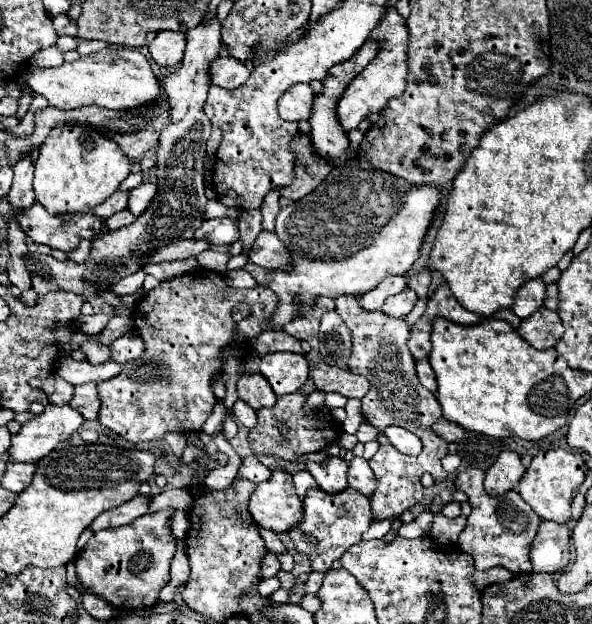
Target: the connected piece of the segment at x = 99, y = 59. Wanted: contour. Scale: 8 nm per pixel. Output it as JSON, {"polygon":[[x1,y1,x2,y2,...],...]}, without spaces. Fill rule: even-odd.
{"polygon":[[104,48,74,62,64,62,56,68,32,66,24,78,34,94,42,94,50,106,60,110,74,110,92,104,112,110,128,110,148,104,154,100,154,96,160,94,148,58,142,52,130,48]]}

